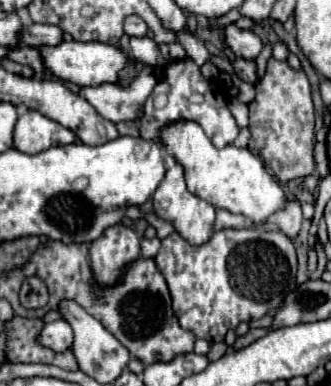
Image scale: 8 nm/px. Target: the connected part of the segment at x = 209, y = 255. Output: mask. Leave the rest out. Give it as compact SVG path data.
M221 229L211 237L211 241L199 247L189 245L179 233L171 233L161 241L155 263L169 285L173 297L173 311L183 329L189 329L197 339L207 339L209 343L223 341L227 331L237 329L237 325L243 321L261 319L269 311L279 309L287 293L297 287L295 245L279 229Z

